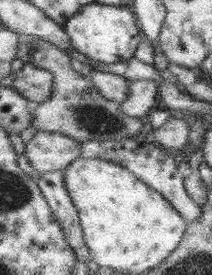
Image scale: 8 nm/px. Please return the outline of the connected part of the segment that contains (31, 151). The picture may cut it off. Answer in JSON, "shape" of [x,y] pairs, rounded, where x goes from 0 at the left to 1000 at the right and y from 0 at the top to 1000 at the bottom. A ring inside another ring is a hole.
{"shape":[[[184,476],[118,535],[118,556],[146,600],[193,633],[231,622],[307,622],[349,585],[382,571],[382,513],[330,502],[288,480]]]}

